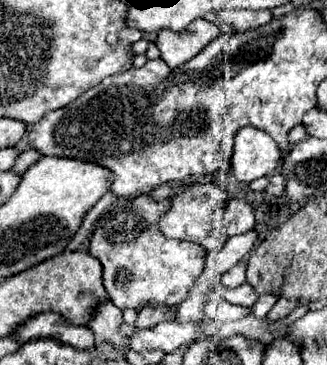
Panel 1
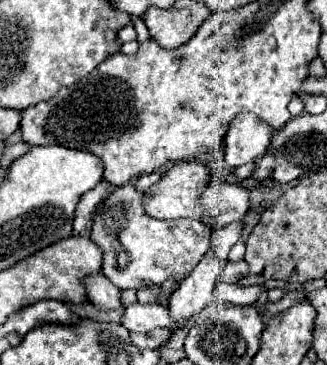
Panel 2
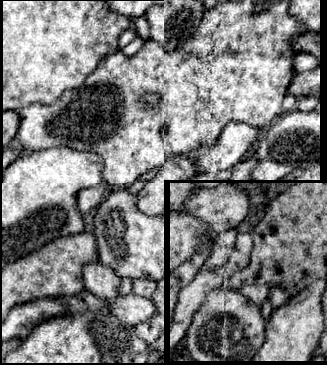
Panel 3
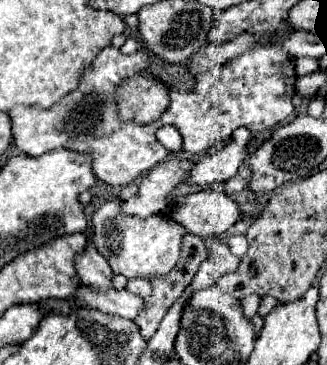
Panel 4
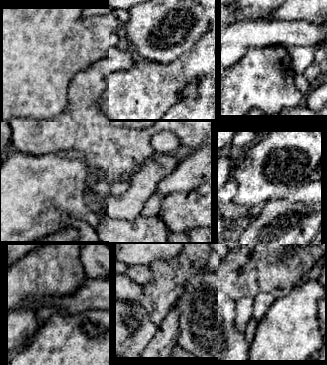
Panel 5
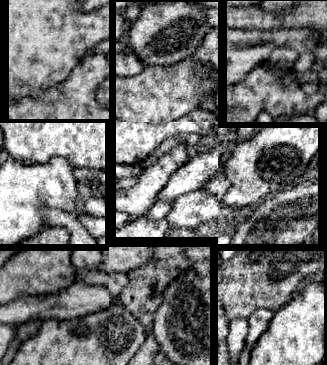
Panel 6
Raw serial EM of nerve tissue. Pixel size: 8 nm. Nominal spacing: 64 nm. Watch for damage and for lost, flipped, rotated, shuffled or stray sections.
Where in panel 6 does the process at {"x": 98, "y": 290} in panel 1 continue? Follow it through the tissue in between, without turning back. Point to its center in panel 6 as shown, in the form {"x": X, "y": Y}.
{"x": 45, "y": 268}

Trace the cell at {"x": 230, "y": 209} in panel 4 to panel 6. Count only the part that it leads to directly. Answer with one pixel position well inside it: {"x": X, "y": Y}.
{"x": 187, "y": 211}

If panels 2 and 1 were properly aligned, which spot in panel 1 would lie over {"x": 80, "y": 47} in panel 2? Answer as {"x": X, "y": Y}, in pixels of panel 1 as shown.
{"x": 88, "y": 61}

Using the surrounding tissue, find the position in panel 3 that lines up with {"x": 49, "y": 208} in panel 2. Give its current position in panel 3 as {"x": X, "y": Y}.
{"x": 50, "y": 206}

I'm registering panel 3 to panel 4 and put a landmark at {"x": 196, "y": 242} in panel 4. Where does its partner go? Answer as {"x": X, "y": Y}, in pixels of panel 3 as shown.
{"x": 202, "y": 237}

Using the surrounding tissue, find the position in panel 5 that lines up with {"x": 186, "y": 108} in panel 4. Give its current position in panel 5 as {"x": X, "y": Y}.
{"x": 182, "y": 105}

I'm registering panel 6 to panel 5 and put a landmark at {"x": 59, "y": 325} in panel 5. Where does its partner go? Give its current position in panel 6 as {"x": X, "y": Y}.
{"x": 51, "y": 330}

